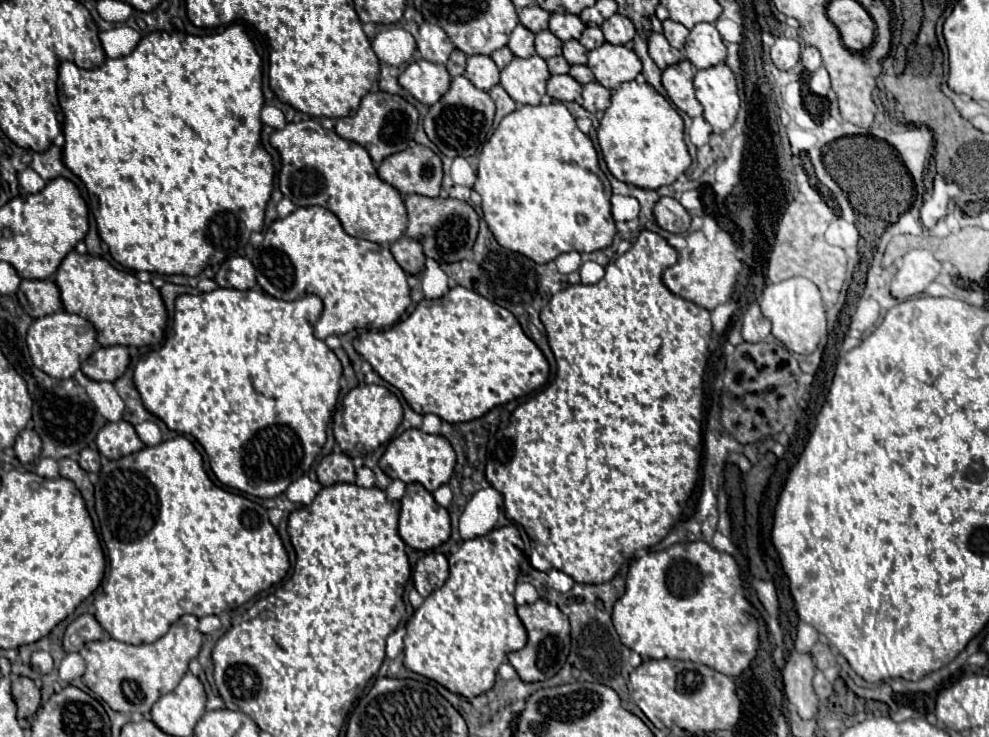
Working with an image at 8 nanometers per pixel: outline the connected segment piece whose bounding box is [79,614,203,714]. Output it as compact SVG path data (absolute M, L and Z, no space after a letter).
M191 614L181 616L169 632L153 644L125 644L119 640L97 640L87 642L79 654L87 662L87 670L83 674L83 684L101 696L113 710L117 712L139 712L145 714L157 702L161 694L169 694L175 690L183 674L187 672L189 660L199 654L203 644L203 634L199 632L199 620Z

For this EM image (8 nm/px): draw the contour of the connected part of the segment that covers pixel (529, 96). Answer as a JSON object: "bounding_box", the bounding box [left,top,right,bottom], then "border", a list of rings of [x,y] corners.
{"bounding_box":[501,56,551,106],"border":[[[541,56],[513,58],[511,64],[501,70],[501,86],[517,104],[537,106],[545,94],[549,76],[551,74]]]}

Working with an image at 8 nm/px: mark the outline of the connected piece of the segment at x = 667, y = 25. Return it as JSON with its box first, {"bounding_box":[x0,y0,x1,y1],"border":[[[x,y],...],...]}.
{"bounding_box":[663,20,689,50],"border":[[[665,20],[663,22],[663,36],[667,38],[667,42],[677,48],[677,50],[683,50],[683,44],[685,44],[685,38],[687,38],[689,30],[679,24],[679,22],[673,22],[673,20]]]}

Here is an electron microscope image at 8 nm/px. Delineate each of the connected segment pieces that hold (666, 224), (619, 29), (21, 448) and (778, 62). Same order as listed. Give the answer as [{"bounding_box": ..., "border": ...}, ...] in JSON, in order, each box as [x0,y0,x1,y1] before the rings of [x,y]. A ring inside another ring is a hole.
[{"bounding_box":[653,196,691,234],"border":[[[667,196],[659,198],[659,202],[653,208],[653,214],[655,214],[657,224],[667,232],[679,234],[679,232],[687,232],[691,226],[689,212],[675,198],[667,198]],[[677,220],[679,220],[679,224],[677,224]]]},{"bounding_box":[601,14,635,46],"border":[[[615,14],[609,20],[605,20],[601,30],[603,30],[603,34],[605,34],[609,44],[619,44],[619,46],[631,42],[633,36],[635,36],[633,22],[629,18],[621,16],[621,14]]]},{"bounding_box":[13,428,41,464],"border":[[[25,428],[19,432],[13,448],[19,462],[29,464],[41,456],[41,438],[37,438],[37,432],[33,428]]]},{"bounding_box":[771,36,799,70],"border":[[[779,36],[771,48],[771,60],[779,70],[791,70],[799,62],[799,42]]]}]

